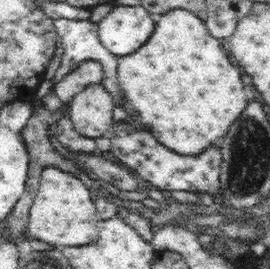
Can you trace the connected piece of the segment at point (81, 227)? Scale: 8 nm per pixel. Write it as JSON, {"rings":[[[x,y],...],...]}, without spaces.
{"rings":[[[47,166],[40,177],[38,192],[28,217],[28,233],[39,247],[75,247],[89,245],[99,237],[98,204],[91,200],[89,189],[67,170]]]}

